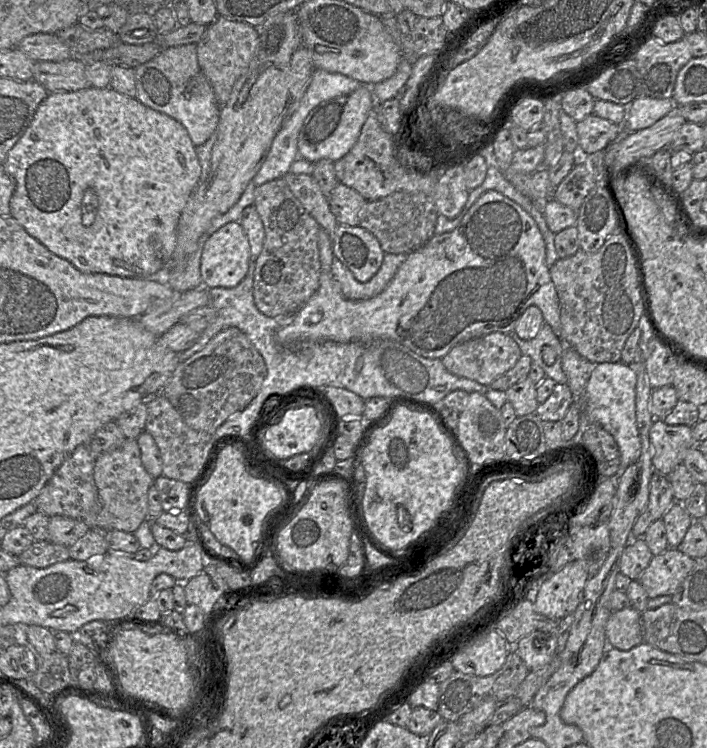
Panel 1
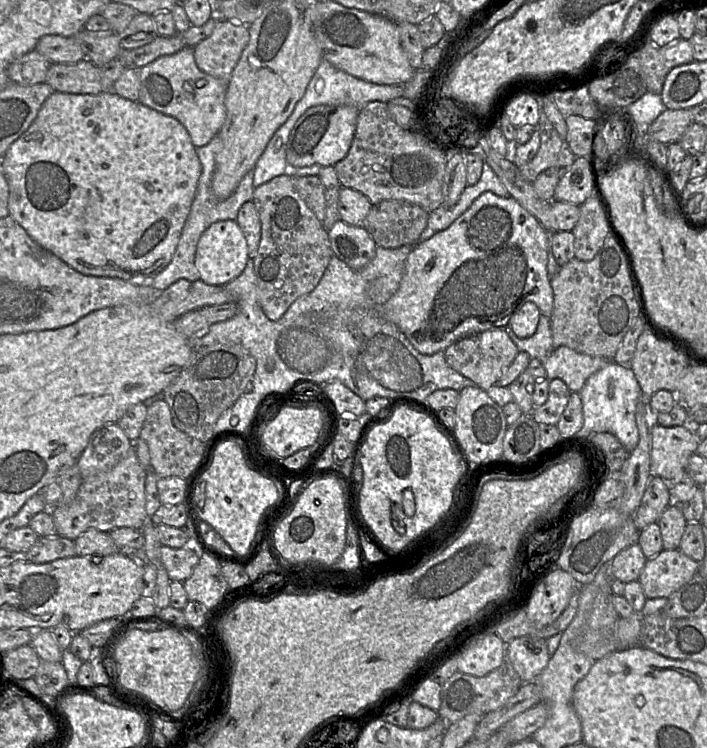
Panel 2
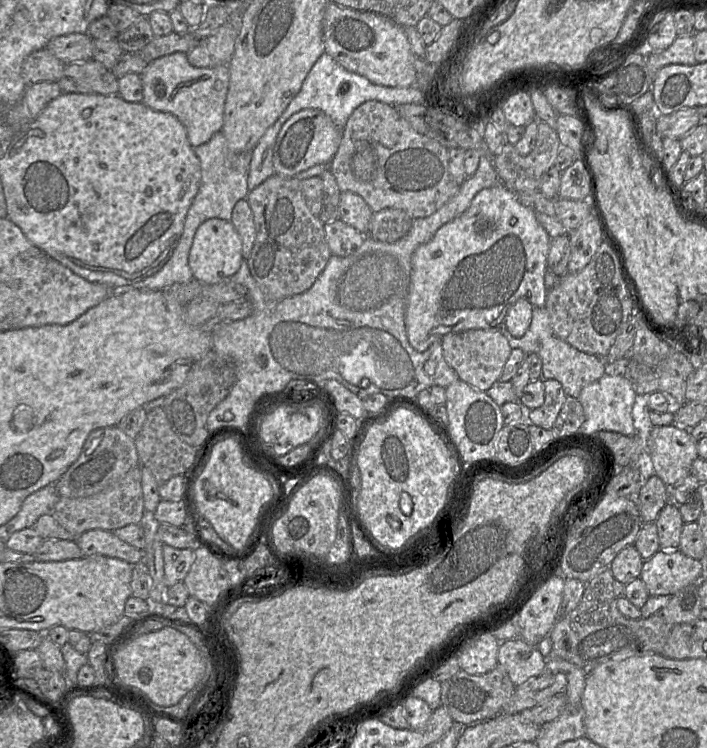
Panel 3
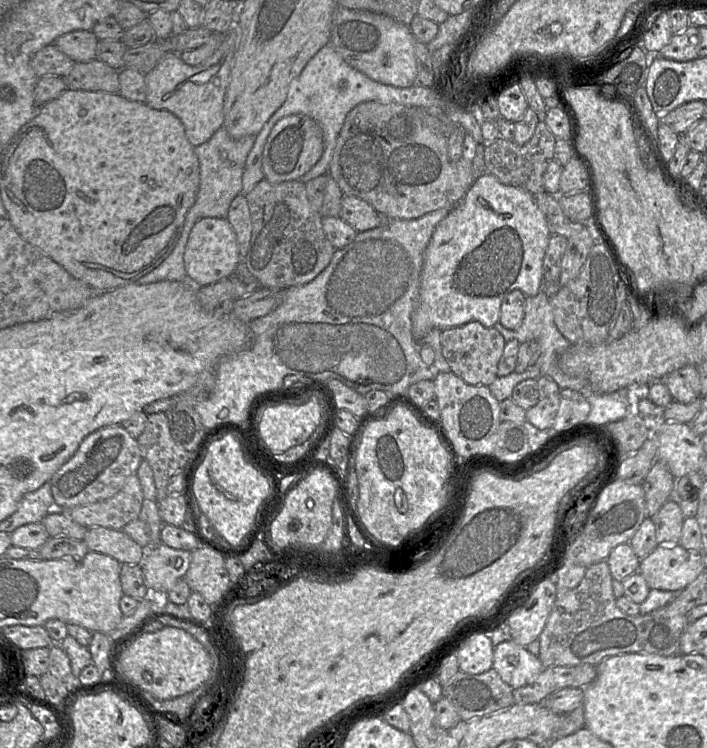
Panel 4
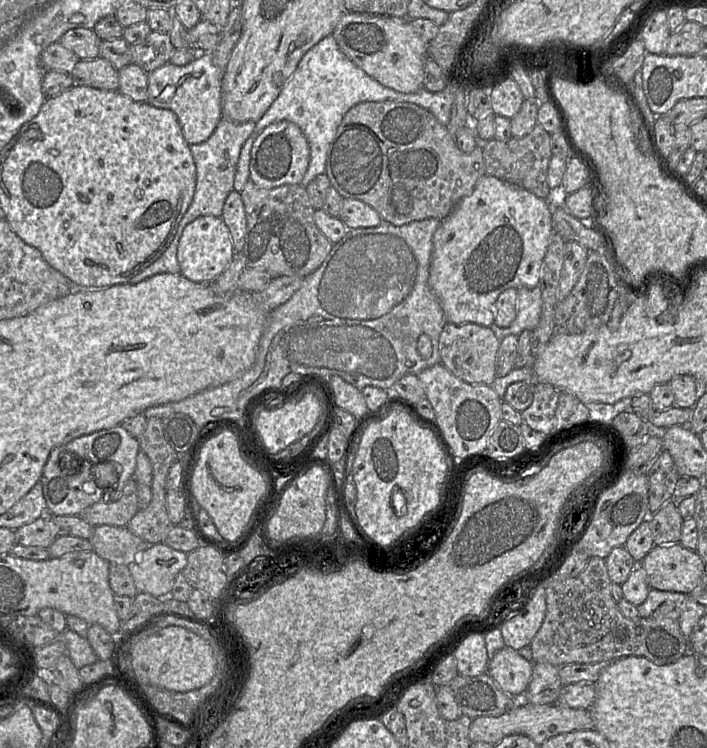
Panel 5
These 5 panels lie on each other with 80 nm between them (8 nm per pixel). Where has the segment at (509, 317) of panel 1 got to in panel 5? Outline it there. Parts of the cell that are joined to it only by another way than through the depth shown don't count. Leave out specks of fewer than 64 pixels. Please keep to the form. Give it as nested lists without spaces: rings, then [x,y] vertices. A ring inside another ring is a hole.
[[[483,175],[472,192],[441,220],[433,236],[429,285],[440,302],[446,321],[455,325],[474,323],[490,327],[496,315],[496,300],[504,290],[531,289],[539,285],[542,264],[553,233],[548,201],[520,186]]]

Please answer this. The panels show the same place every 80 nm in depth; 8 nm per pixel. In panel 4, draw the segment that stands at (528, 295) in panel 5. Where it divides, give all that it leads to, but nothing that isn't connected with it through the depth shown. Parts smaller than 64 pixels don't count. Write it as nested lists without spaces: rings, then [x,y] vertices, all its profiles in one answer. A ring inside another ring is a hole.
[[[542,273],[540,291],[536,296],[526,297],[524,318],[521,326],[515,330],[509,330],[497,322],[493,328],[503,336],[506,342],[513,339],[519,343],[537,340],[541,345],[541,356],[535,365],[539,365],[542,376],[547,376],[554,380],[561,390],[571,389],[580,393],[591,392],[588,391],[588,381],[586,379],[576,379],[575,377],[567,376],[559,369],[557,364],[558,357],[571,346],[571,343],[557,329],[550,304],[550,298],[553,297],[560,288],[560,279],[559,282],[546,282]]]

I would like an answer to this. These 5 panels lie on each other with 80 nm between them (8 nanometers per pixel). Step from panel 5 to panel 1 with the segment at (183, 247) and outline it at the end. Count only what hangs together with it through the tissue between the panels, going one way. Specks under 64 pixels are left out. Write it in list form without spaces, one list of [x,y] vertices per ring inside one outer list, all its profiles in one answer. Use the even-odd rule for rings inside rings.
[[[230,222],[212,233],[204,242],[200,257],[203,287],[207,289],[237,286],[246,276],[250,262],[250,244],[241,224]]]

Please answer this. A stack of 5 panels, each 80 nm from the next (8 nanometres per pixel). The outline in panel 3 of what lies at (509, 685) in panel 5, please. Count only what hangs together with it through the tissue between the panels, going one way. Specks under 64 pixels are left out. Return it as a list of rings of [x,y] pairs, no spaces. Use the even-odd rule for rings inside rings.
[[[522,638],[500,642],[497,660],[515,686],[539,676],[546,670],[547,659],[536,646],[529,645]]]

